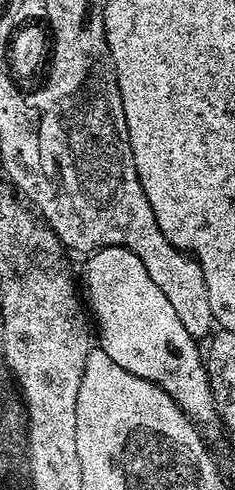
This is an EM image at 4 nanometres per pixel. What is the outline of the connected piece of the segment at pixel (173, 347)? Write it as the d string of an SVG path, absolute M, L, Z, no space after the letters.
M101 247L87 259L82 291L98 332L99 350L104 351L114 365L122 365L126 373L134 373L134 377L142 377L161 387L197 424L214 419L212 390L201 344L186 333L162 289L150 281L146 265L125 247Z

